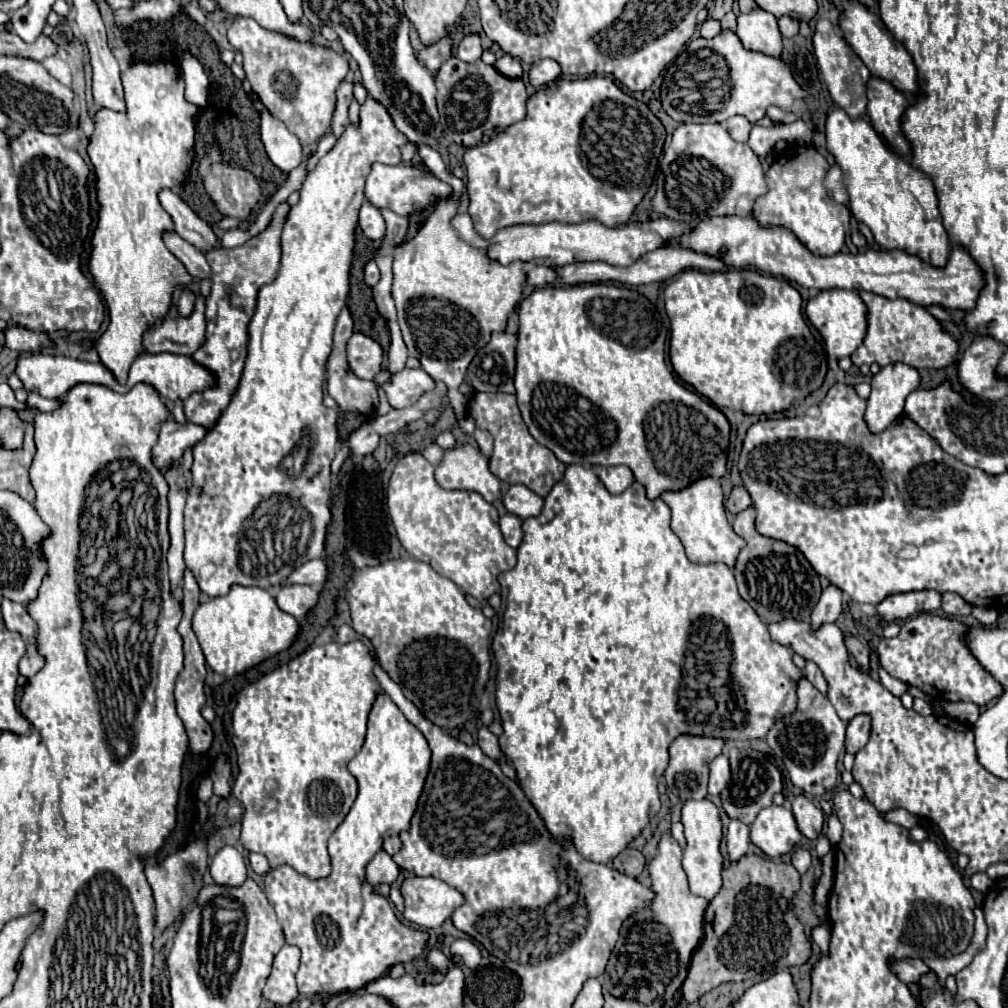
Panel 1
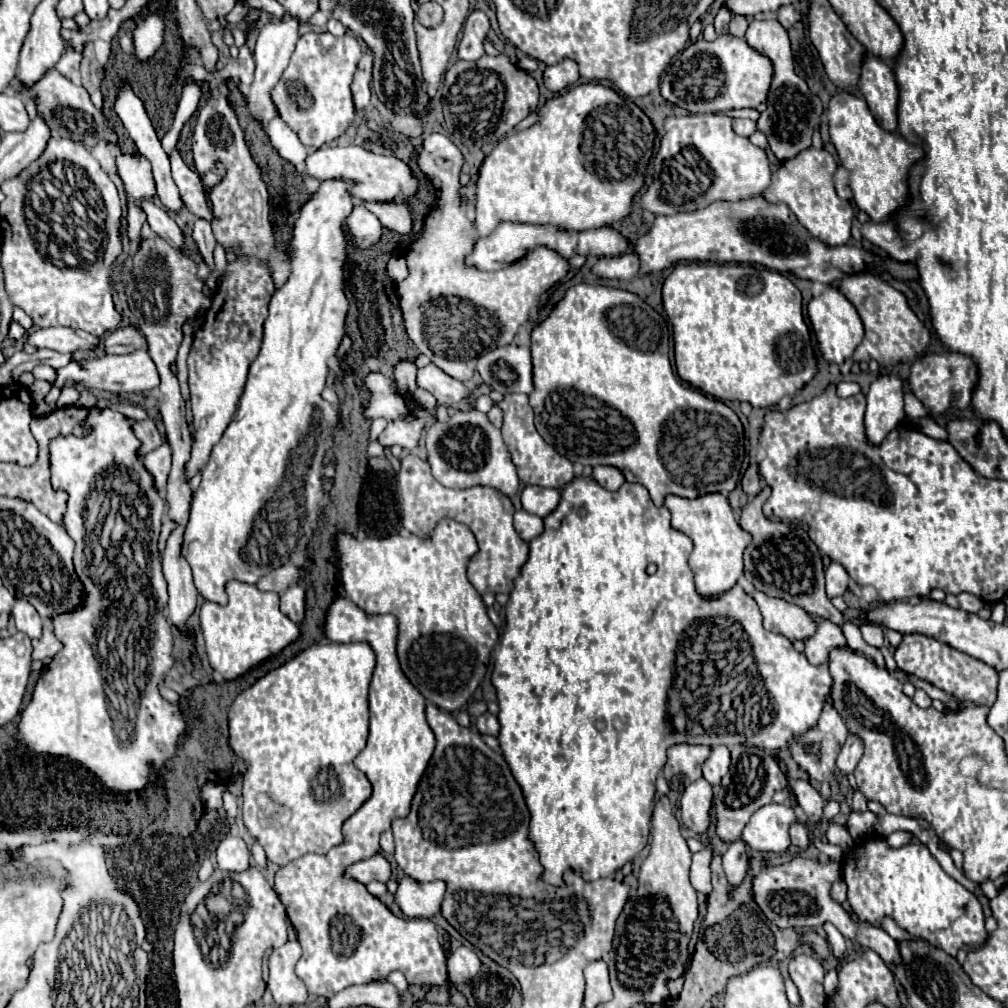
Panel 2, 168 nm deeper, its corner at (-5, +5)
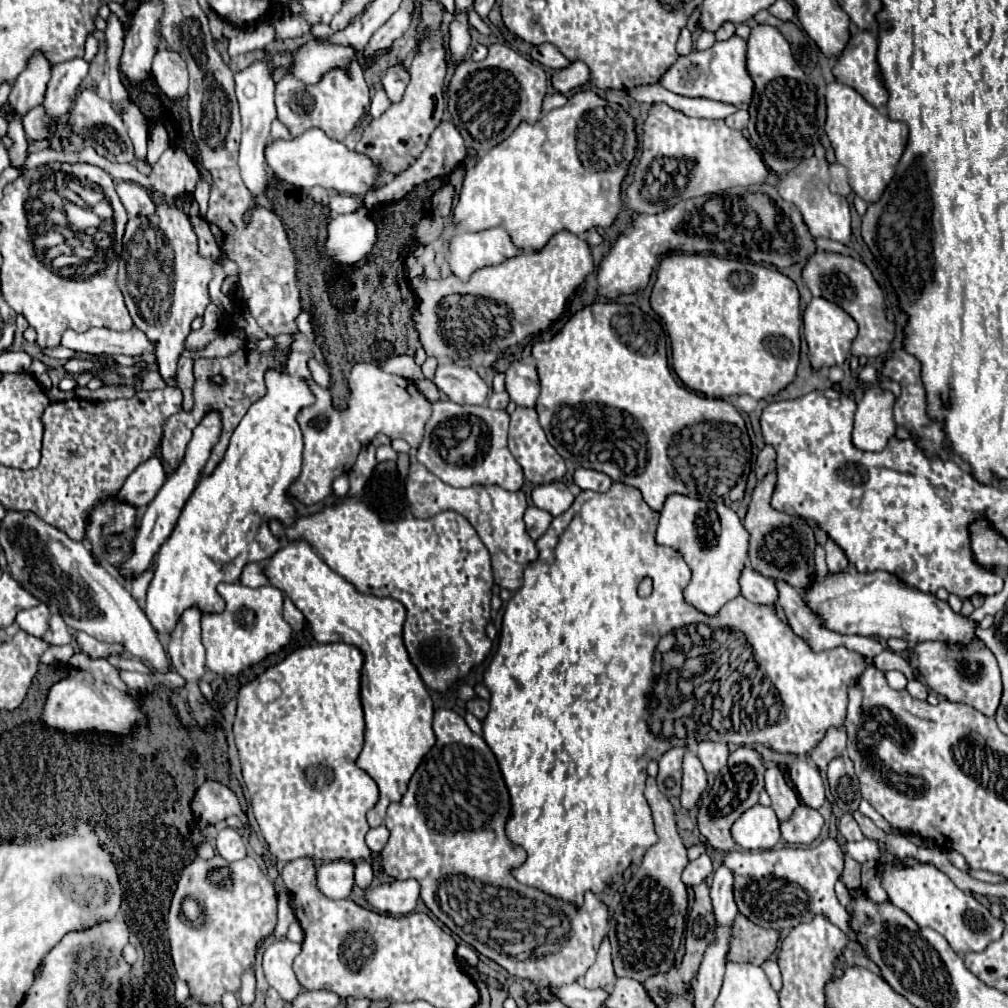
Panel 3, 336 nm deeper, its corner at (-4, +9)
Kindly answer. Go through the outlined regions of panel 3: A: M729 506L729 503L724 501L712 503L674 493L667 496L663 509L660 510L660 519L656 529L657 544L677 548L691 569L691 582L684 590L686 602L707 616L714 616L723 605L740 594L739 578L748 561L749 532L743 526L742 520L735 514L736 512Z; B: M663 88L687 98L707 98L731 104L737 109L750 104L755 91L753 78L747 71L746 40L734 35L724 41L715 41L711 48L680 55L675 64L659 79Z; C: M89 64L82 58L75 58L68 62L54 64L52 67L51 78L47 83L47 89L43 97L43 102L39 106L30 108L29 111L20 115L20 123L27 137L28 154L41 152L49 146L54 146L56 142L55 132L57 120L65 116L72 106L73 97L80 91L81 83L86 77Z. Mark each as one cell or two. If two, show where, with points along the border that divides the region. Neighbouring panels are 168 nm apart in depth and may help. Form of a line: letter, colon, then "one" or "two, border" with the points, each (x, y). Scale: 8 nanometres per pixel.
A: one
B: one
C: two, border (40, 105), (49, 120), (47, 134), (41, 139), (28, 137)

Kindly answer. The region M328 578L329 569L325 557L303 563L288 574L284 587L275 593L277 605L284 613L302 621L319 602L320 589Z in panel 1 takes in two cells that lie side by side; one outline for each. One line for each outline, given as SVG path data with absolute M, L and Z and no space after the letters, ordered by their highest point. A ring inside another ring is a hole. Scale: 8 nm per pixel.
M326 558L312 559L303 563L293 573L288 574L287 585L305 584L321 589L327 583L329 569Z
M284 584L275 593L277 605L284 613L302 621L310 609L313 609L319 602L320 589L316 586L305 584Z

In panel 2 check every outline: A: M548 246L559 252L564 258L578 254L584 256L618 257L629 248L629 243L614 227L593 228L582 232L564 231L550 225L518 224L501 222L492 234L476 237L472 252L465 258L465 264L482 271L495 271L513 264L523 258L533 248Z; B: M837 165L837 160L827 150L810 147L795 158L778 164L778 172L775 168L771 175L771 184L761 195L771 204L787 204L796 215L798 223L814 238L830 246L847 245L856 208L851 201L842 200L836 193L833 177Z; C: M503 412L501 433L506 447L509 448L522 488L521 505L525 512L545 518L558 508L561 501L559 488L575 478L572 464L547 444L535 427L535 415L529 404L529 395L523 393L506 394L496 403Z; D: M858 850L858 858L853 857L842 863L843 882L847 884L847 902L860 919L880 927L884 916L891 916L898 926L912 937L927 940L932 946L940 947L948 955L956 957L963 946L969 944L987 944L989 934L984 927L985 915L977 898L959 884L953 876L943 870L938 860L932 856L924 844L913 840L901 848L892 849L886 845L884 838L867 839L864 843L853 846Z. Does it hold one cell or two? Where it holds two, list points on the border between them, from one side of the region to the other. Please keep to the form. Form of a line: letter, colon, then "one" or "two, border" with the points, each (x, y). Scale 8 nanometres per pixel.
A: one
B: one
C: two, border (522, 486), (534, 484), (558, 489)
D: one

